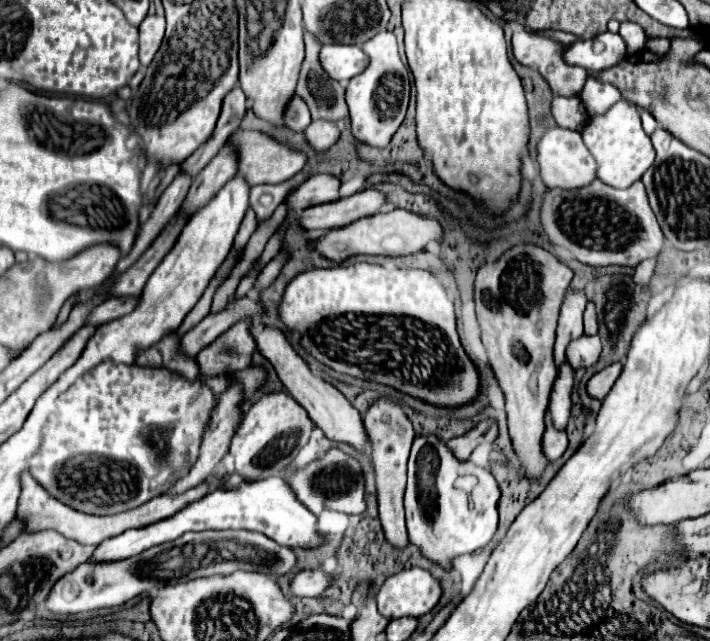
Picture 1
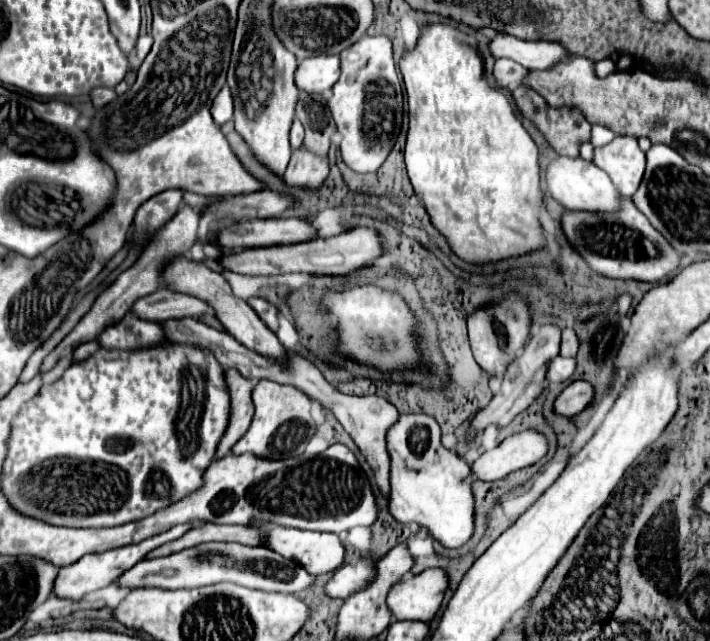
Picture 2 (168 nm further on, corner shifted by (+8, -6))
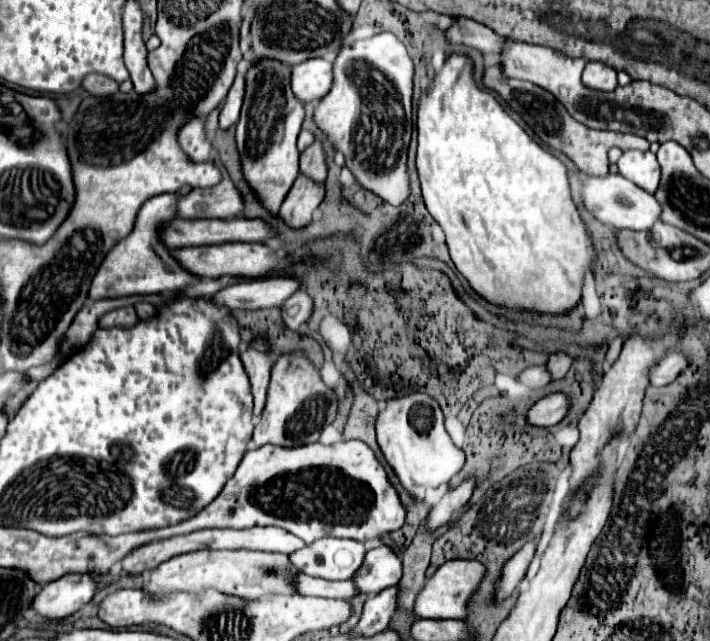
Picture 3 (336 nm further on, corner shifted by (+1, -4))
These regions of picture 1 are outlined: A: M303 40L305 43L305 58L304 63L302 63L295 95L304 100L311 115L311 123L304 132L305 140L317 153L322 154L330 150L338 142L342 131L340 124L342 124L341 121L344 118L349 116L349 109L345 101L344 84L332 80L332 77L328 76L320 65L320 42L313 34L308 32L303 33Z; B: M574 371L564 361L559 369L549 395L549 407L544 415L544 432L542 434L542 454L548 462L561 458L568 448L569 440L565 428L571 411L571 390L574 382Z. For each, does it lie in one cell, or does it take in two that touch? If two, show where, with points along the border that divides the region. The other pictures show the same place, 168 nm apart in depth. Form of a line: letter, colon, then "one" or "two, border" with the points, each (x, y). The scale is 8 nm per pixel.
A: two, border (311, 121), (326, 119), (339, 124)
B: two, border (548, 408), (553, 425), (559, 429), (564, 429)

